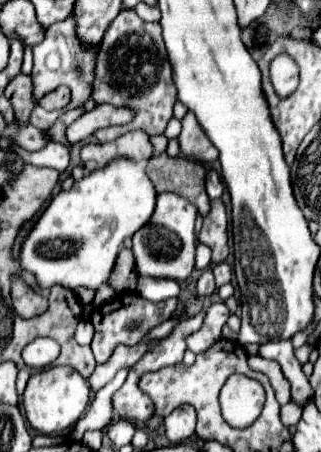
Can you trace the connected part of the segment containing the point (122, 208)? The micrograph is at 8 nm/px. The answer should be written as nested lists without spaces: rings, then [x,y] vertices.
[[[127,156],[113,158],[107,166],[77,180],[69,192],[59,192],[51,200],[27,236],[19,260],[25,270],[37,276],[41,288],[61,284],[71,290],[95,290],[93,306],[99,308],[117,296],[109,284],[117,254],[123,240],[149,222],[155,198],[155,186],[139,162]]]

